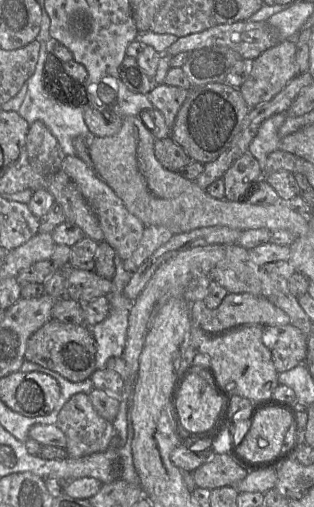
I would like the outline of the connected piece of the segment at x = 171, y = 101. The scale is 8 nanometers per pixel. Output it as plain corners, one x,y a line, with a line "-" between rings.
154,84
151,91
147,93
147,98
155,109
162,112
166,125
172,129
177,113
189,92
190,90
177,86

